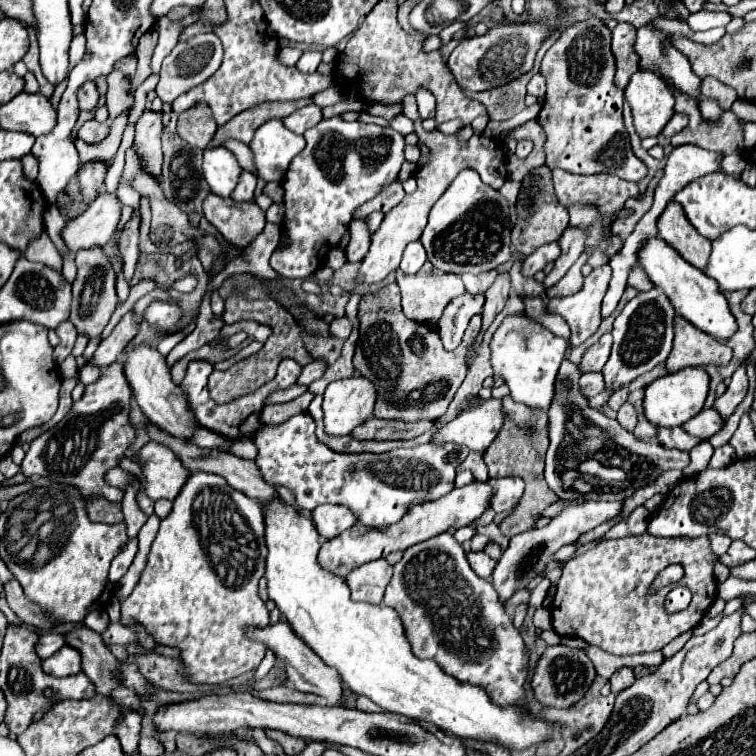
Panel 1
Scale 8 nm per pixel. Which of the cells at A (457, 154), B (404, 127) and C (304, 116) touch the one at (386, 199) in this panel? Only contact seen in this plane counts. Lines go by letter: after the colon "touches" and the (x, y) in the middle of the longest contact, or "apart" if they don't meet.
A: touches (396, 204)
B: apart
C: apart

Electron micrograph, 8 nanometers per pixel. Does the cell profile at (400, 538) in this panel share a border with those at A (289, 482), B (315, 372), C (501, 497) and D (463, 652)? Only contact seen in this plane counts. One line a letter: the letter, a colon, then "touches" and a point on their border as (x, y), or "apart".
A: touches (405, 513)
B: apart
C: touches (490, 492)
D: touches (427, 538)

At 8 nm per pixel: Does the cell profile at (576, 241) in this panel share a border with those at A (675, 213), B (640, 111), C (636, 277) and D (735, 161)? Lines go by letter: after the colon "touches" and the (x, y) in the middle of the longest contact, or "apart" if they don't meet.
A: apart
B: apart
C: apart
D: apart

